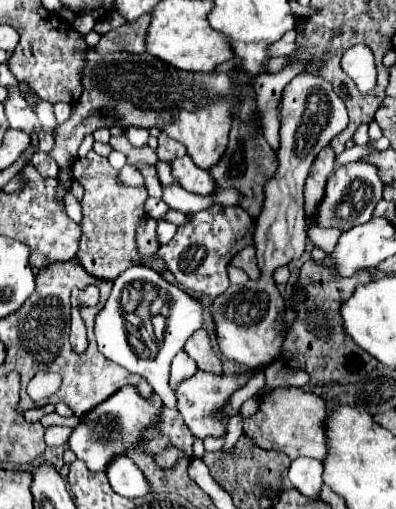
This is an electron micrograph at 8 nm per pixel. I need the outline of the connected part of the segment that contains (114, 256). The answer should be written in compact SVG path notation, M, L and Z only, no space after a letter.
M88 152L86 158L78 158L72 164L72 176L84 186L84 198L80 202L82 236L80 248L76 252L76 260L80 262L80 266L98 280L114 280L134 264L148 266L150 260L144 258L136 246L136 226L146 214L144 212L144 202L148 198L146 188L120 186L116 180L118 170L110 166L108 158L96 152Z

